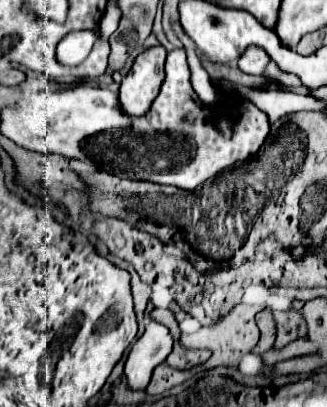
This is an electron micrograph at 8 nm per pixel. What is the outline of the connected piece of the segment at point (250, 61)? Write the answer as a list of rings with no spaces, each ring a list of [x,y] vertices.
[[[245,50],[245,54],[239,58],[239,68],[245,74],[253,74],[253,76],[261,76],[267,68],[267,64],[271,62],[271,58],[265,54],[265,50]]]

